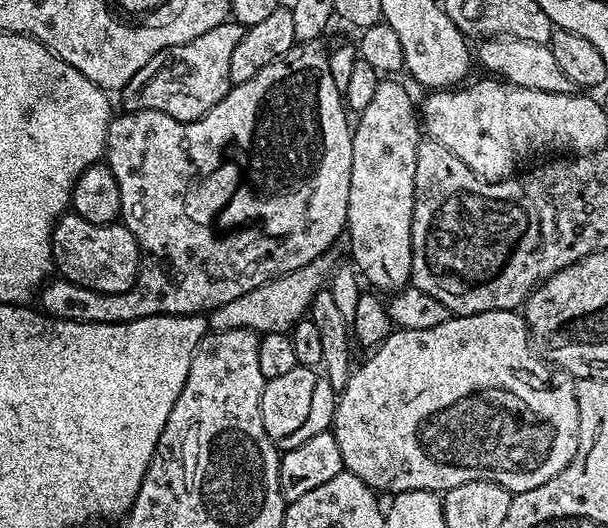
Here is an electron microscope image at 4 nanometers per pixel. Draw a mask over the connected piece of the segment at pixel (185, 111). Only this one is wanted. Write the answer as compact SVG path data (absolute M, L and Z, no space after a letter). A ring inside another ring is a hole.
M228 18L222 24L213 26L213 30L205 30L201 38L193 38L193 42L178 44L172 48L161 50L121 89L122 107L128 112L141 110L157 110L161 114L169 114L184 122L200 120L207 111L232 88L229 78L229 62L237 42L241 42L245 28Z

